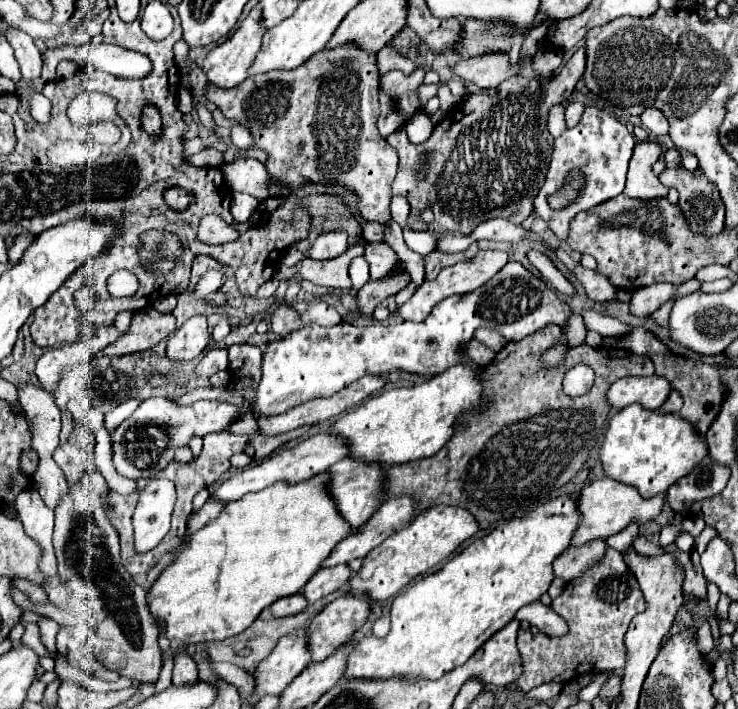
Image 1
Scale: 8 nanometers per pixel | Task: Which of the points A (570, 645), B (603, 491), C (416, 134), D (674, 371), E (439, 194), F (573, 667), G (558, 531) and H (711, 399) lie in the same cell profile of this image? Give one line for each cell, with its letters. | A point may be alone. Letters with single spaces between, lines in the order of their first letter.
A F
B
C
D H
E
G

